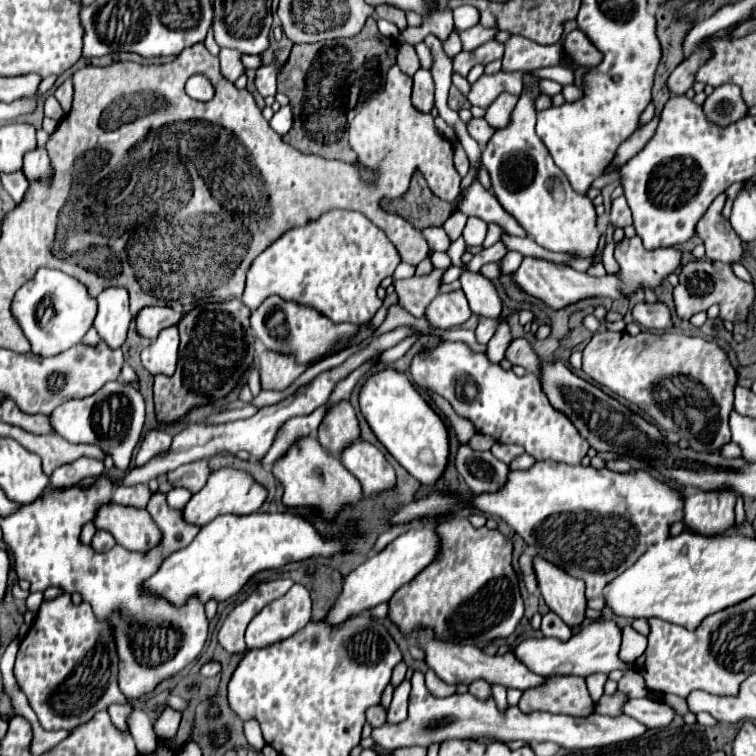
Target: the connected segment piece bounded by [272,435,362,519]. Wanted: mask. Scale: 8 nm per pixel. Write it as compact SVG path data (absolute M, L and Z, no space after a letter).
M312 435L302 437L294 445L290 445L290 449L274 463L272 473L284 485L286 507L320 509L326 519L334 517L344 505L358 501L362 495L356 477L340 463L334 453L328 453Z

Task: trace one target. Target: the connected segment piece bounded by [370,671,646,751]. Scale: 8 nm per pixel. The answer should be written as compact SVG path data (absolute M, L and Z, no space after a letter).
M414 671L412 675L412 691L410 691L410 703L408 703L408 719L402 723L384 723L382 727L372 729L374 743L382 745L388 751L400 749L400 747L412 747L412 745L432 745L442 743L448 739L470 739L470 737L486 737L494 741L526 741L526 743L544 743L552 741L564 749L590 749L590 747L604 747L618 741L628 741L634 737L640 737L646 731L646 727L640 721L634 721L628 715L608 717L592 713L588 717L574 717L574 715L554 715L554 713L522 713L518 707L508 707L506 711L500 711L494 703L494 697L478 699L472 693L454 693L450 697L438 699L432 697L424 685L424 673Z

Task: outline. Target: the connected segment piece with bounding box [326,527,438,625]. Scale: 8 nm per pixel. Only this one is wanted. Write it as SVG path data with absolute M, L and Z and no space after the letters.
M420 527L402 533L392 543L388 543L380 553L368 557L344 579L344 589L338 601L334 603L332 611L328 613L326 621L330 625L342 623L350 615L358 615L366 609L376 607L378 603L388 601L396 593L396 589L400 589L400 585L406 585L410 579L414 579L414 573L418 573L418 569L424 569L434 559L434 553L438 553L438 539L434 537L434 527Z

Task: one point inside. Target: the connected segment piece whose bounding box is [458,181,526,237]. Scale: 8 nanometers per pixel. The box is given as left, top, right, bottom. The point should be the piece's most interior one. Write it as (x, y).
(480, 202)

